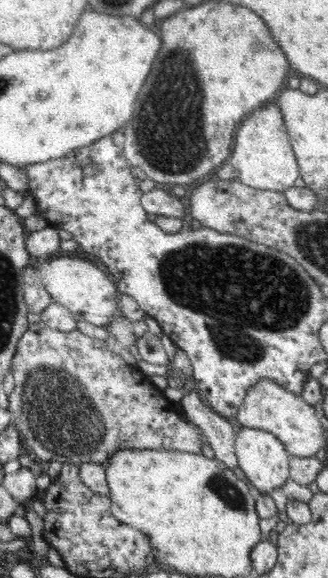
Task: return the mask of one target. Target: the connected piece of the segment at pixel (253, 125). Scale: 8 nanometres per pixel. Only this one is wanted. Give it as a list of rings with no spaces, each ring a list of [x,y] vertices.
[[[269,102],[245,116],[234,136],[234,148],[227,162],[233,167],[235,178],[253,189],[284,194],[289,188],[295,187],[295,181],[300,177],[299,165],[279,105]]]

